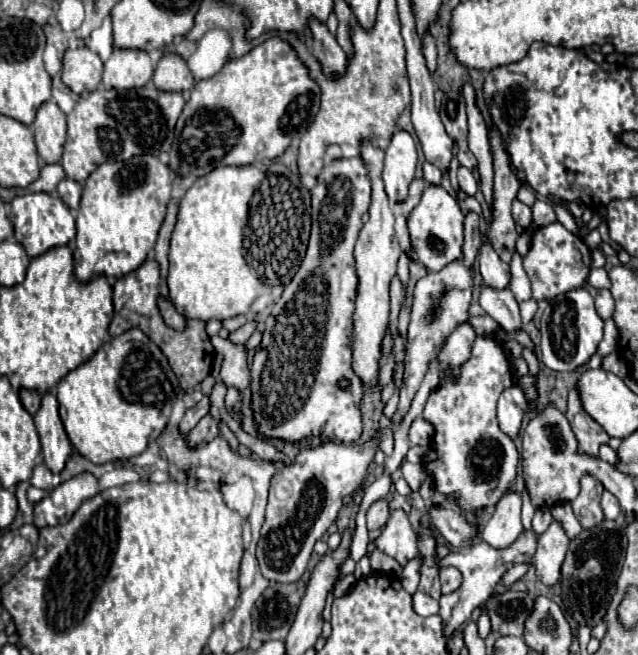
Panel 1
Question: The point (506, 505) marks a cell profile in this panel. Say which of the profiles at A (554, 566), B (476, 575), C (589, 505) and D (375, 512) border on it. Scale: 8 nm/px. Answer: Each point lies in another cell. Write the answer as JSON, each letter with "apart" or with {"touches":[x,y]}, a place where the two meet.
{"A":"apart","B":{"touches":[501,548]},"C":"apart","D":"apart"}

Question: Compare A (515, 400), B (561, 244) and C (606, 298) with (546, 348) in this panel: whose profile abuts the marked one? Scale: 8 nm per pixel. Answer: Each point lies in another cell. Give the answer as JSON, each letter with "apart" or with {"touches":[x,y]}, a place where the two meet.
{"A":"apart","B":{"touches":[566,292]},"C":{"touches":[596,308]}}

